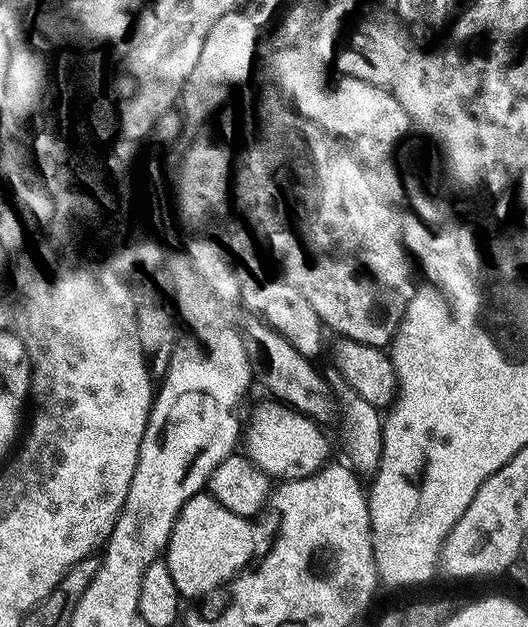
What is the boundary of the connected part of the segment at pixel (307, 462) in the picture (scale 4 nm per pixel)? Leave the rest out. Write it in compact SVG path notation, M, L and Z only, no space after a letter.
M279 402L268 403L272 404L258 405L252 417L246 420L242 448L247 457L276 482L306 478L324 467L329 459L325 429L295 408Z

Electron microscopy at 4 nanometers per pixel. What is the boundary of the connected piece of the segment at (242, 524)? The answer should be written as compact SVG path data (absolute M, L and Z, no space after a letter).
M209 494L192 496L186 501L174 522L166 549L168 569L181 597L204 596L215 588L223 589L253 563L257 548L250 525L247 519L232 513Z

